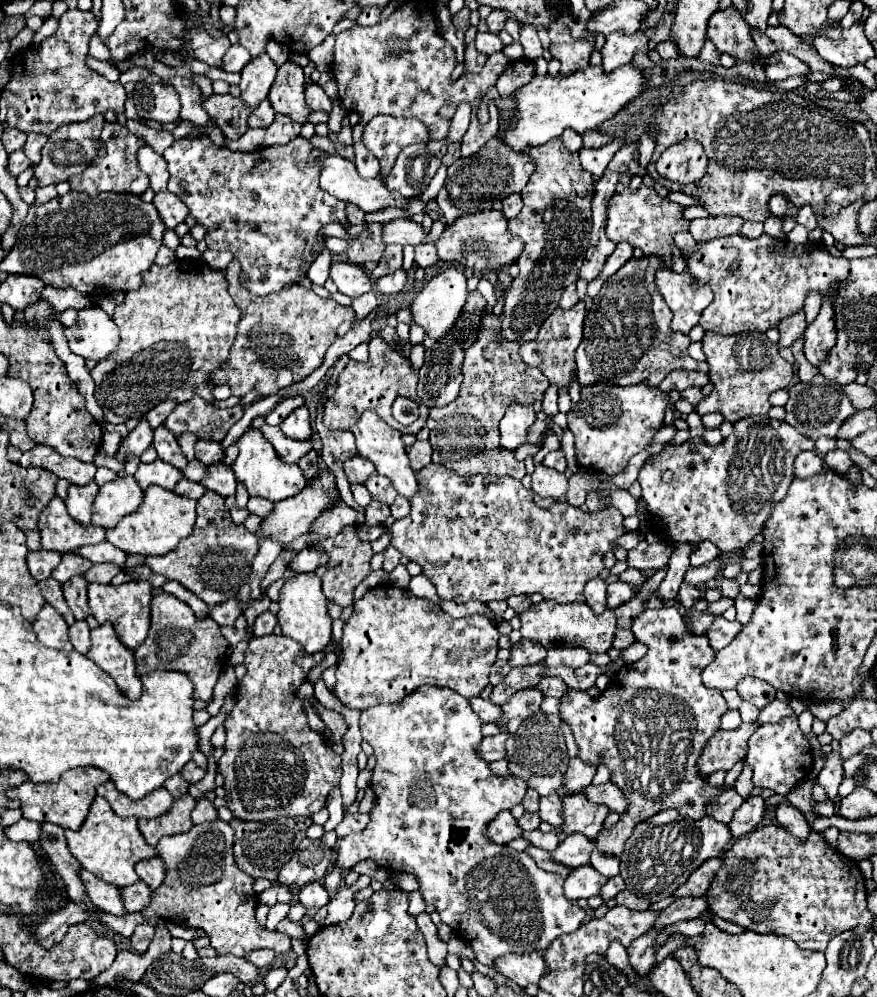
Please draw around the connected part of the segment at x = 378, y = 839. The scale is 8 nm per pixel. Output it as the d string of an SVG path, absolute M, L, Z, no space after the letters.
M427 686L427 688L419 688L417 692L405 696L403 702L397 702L397 704L379 704L379 706L373 706L365 712L361 712L361 734L363 738L373 746L375 750L375 756L377 756L377 764L373 768L373 776L371 776L371 790L375 792L375 806L373 810L369 812L371 816L371 822L367 824L367 828L363 832L357 832L357 834L349 834L345 836L341 842L339 842L339 860L336 861L337 866L333 867L333 872L325 878L325 888L333 894L339 884L341 884L341 872L343 868L353 868L357 862L365 860L365 858L371 858L375 860L379 866L387 868L387 870L393 870L393 872L411 872L417 880L419 880L419 892L425 900L427 906L433 906L441 920L451 926L457 934L465 934L465 940L471 944L471 948L475 950L475 956L479 962L487 964L487 966L493 966L495 958L501 956L501 954L507 954L507 952L543 952L555 938L559 938L561 934L567 934L567 932L575 932L579 928L579 924L583 922L585 918L585 910L579 908L577 902L571 902L563 896L563 876L559 874L553 874L553 872L545 872L541 870L535 860L531 856L527 856L525 852L517 852L509 846L499 846L499 844L493 844L487 840L485 836L485 830L487 830L487 824L491 822L491 818L495 818L501 810L509 810L513 808L515 804L521 804L525 792L527 792L527 784L523 780L519 780L517 776L513 774L505 774L505 776L495 776L491 774L491 770L487 768L487 762L481 760L475 752L475 746L481 742L481 720L479 716L471 710L469 706L469 700L465 700L461 694L453 692L451 688L433 688L433 686Z

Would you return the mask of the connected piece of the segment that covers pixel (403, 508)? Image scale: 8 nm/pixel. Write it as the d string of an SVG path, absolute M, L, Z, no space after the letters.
M397 496L395 502L391 504L391 516L397 518L405 518L409 514L409 500L405 500L405 496Z

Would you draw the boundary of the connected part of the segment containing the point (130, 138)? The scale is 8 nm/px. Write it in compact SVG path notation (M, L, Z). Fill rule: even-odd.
M107 122L105 124L105 128L101 130L101 142L105 144L105 156L99 156L97 160L93 160L93 164L89 168L85 168L85 172L71 176L67 180L71 184L71 188L75 192L85 192L87 196L95 196L99 192L117 192L117 194L141 196L149 188L149 178L137 166L137 150L141 146L145 146L147 142L119 122Z

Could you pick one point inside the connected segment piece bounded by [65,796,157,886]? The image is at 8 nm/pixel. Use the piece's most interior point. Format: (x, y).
(108, 846)

